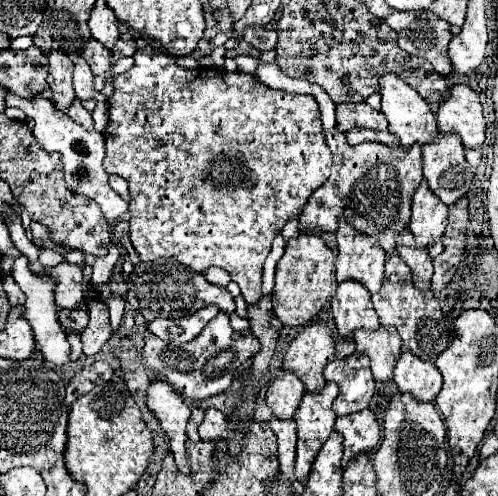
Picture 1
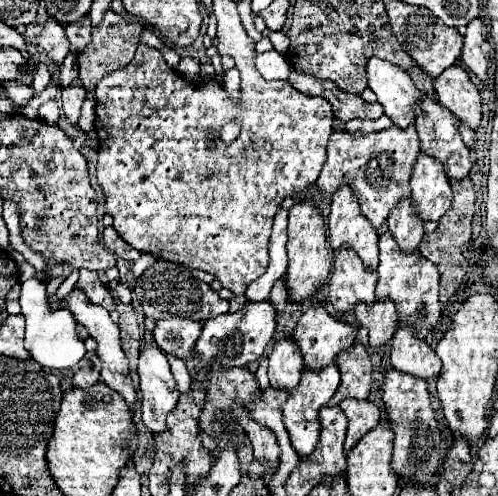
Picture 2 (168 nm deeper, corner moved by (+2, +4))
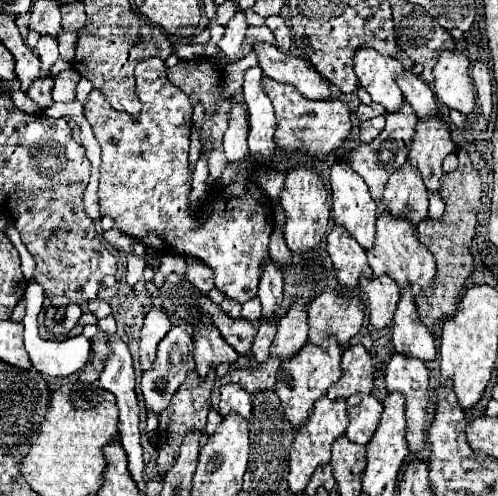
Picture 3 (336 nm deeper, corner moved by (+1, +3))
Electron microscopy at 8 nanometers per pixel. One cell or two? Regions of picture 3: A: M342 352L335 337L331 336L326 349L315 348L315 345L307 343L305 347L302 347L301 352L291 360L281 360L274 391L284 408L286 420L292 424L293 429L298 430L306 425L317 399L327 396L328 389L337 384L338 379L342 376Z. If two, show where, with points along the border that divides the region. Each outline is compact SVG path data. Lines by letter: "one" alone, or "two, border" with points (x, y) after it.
A: one

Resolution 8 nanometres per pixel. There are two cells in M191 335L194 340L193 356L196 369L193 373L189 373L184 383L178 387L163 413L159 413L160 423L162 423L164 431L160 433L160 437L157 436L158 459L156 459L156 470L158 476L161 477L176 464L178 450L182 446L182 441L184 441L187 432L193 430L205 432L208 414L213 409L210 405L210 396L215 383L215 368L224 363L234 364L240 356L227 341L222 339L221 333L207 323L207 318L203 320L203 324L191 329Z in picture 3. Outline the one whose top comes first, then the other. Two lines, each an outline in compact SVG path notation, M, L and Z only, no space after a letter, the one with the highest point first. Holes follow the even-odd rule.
M207 318L203 320L203 324L191 329L191 335L194 340L195 370L200 377L206 377L209 371L220 364L234 364L240 356L227 341L222 339L221 333L207 323Z
M215 368L209 371L206 377L200 377L197 371L189 373L186 380L174 393L172 400L166 406L163 413L159 413L160 423L164 427L164 431L160 433L160 437L157 436L158 441L158 452L156 459L156 470L158 476L163 477L174 465L178 459L178 450L182 446L182 441L184 441L184 436L187 432L193 430L199 430L199 432L205 432L208 414L210 414L211 409L211 393L214 387L215 381Z

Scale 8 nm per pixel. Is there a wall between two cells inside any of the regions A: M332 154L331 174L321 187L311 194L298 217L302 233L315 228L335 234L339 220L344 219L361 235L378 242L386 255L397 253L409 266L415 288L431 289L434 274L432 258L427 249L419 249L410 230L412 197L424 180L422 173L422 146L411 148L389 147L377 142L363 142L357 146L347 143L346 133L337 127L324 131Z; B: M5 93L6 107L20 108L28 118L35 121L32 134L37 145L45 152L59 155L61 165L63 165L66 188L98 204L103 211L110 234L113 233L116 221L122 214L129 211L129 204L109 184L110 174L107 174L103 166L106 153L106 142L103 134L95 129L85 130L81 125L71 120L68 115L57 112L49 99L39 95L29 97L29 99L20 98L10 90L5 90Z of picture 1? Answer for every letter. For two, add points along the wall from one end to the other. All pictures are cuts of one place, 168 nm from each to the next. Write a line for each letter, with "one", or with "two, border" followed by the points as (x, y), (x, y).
A: two, border (407, 228), (405, 227), (395, 237), (396, 252)
B: one

